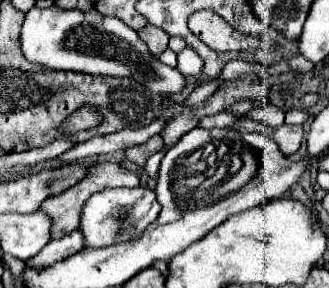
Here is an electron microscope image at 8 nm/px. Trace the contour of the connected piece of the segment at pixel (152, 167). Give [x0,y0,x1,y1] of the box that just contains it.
[144,148,170,181]

